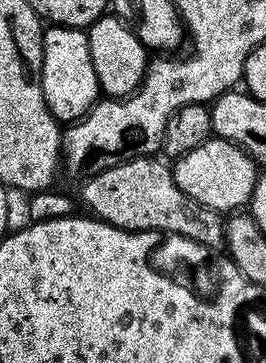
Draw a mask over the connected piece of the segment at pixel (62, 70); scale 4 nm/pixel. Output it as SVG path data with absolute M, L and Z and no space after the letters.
M50 26L42 33L42 89L48 110L63 125L69 126L82 119L100 99L96 70L92 70L92 50L88 50L88 38L81 28Z

